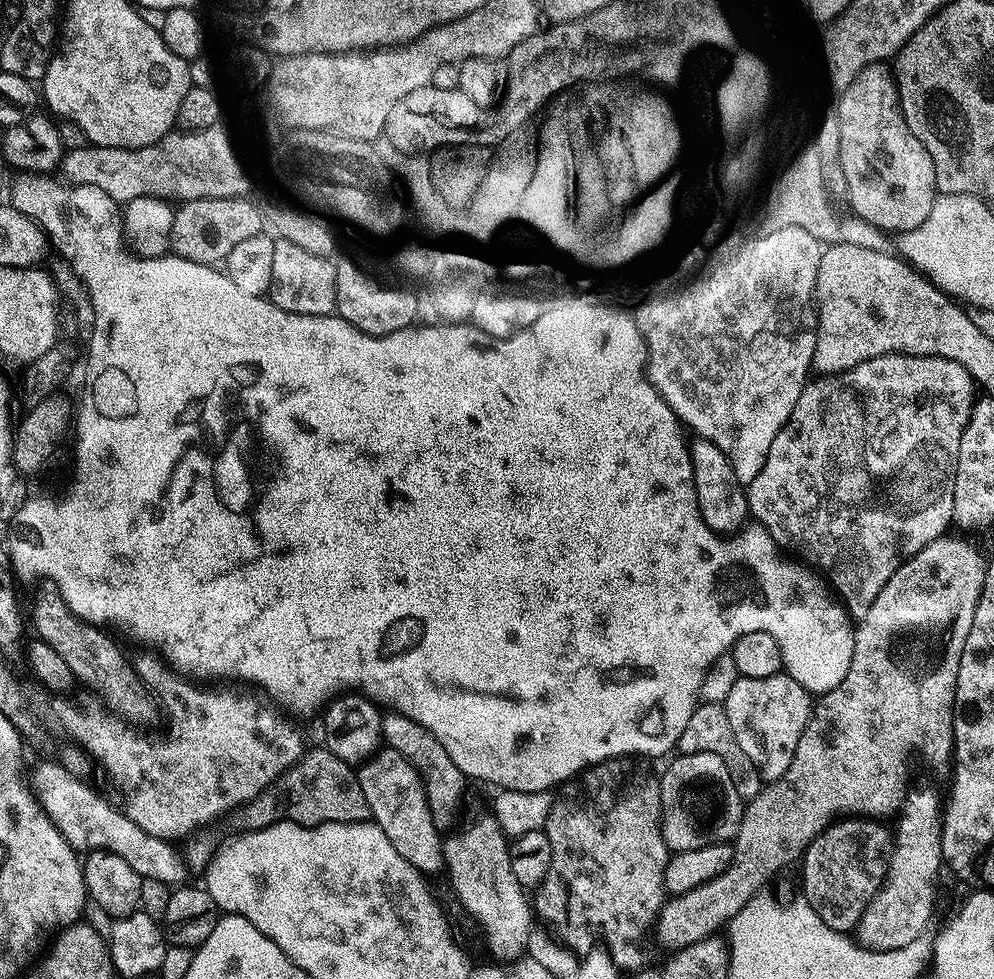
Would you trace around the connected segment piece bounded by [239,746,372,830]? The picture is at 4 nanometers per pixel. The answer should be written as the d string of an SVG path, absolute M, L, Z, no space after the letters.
M323 746L309 747L295 767L284 773L283 784L284 800L265 792L244 806L239 816L245 829L265 828L282 819L307 828L316 828L320 824L362 824L372 820L370 802L366 802L366 794L362 794L356 768Z

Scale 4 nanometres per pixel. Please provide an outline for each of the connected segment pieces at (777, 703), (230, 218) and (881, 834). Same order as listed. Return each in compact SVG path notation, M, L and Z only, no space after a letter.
M787 674L766 678L741 676L722 703L726 718L730 718L730 730L734 730L738 746L746 750L746 758L760 771L761 781L780 780L794 758L794 750L798 750L802 730L806 730L812 717L814 700L810 693Z
M243 196L186 200L176 208L174 230L170 230L171 251L199 264L219 265L227 261L230 250L248 238L261 235L260 209Z
M840 818L832 822L812 841L802 857L804 864L803 899L816 911L818 918L826 922L835 932L851 933L859 925L860 919L876 893L884 887L888 878L888 860L894 847L894 836L888 828L876 818Z

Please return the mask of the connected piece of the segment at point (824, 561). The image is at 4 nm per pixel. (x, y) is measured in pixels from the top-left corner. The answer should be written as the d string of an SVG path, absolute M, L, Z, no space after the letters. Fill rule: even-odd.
M879 356L854 366L848 372L818 379L822 380L813 379L804 389L798 406L794 406L792 416L784 423L784 429L778 434L778 438L774 438L774 442L770 442L770 454L766 454L764 469L760 471L758 478L746 485L748 510L751 519L759 527L765 528L770 538L774 538L777 548L785 553L793 552L788 554L819 570L845 609L853 617L859 618L868 613L870 606L874 606L874 600L878 598L878 594L882 594L882 588L886 586L886 582L890 582L893 574L911 556L918 554L918 550L945 535L949 531L948 524L953 523L958 450L962 446L962 434L972 417L974 381L963 366L940 356Z

